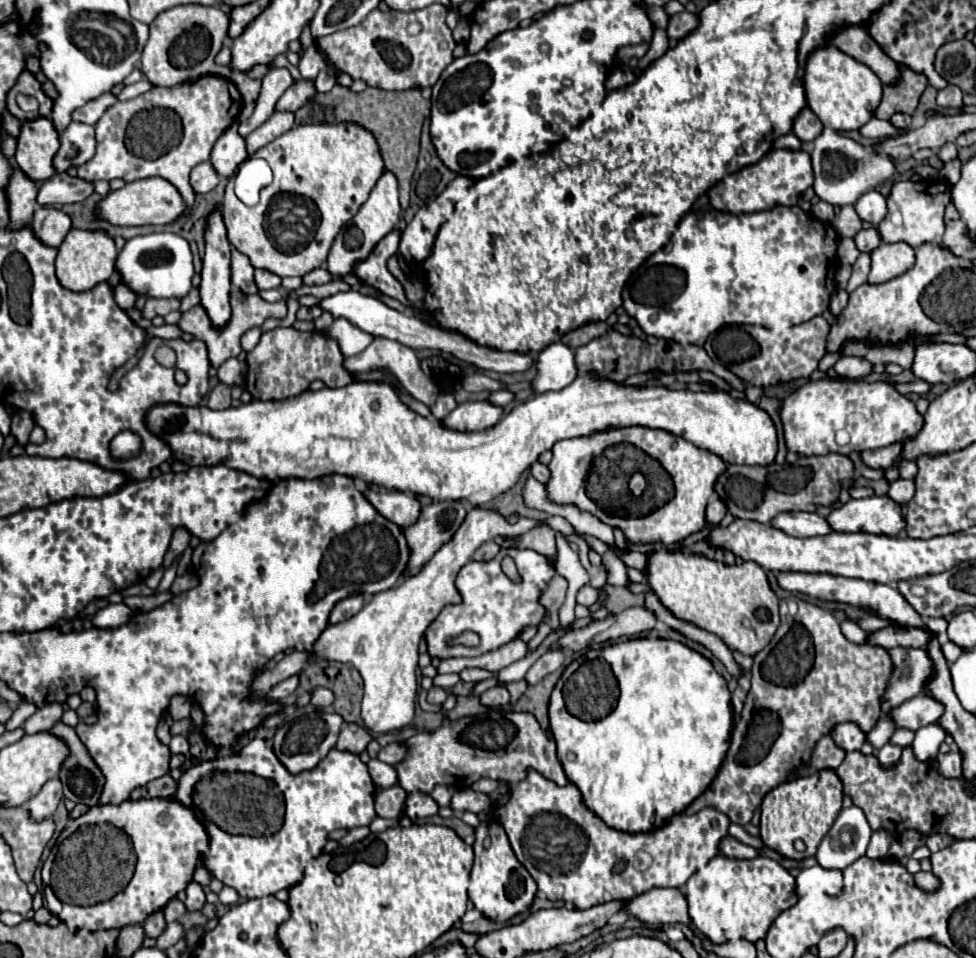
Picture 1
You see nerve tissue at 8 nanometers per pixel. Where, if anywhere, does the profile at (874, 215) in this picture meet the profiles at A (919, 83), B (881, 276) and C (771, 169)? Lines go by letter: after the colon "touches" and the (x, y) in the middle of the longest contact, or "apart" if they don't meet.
A: apart
B: apart
C: apart

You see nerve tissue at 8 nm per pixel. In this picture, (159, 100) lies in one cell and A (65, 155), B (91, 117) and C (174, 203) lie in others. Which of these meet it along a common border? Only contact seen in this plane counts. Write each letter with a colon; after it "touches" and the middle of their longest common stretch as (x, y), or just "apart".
A: touches (95, 148)
B: touches (104, 112)
C: touches (166, 180)

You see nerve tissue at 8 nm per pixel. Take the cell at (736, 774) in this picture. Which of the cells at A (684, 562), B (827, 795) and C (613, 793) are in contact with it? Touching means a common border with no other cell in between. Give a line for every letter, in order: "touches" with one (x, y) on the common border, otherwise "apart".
A: touches (775, 632)
B: touches (774, 788)
C: touches (719, 765)

